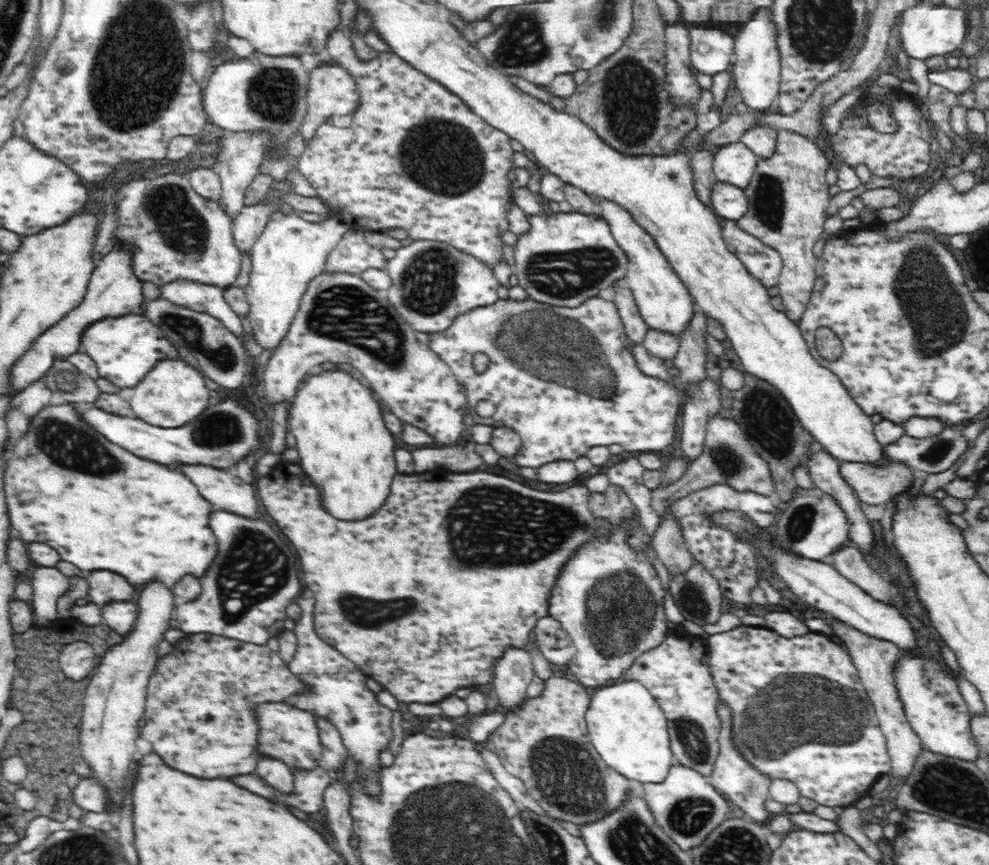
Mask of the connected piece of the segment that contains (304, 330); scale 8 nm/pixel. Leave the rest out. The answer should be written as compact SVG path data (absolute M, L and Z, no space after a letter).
M324 272L320 273L319 276L316 276L316 278L309 283L304 297L302 298L298 313L295 315L290 325L287 336L282 338L282 342L278 344L277 351L273 352L270 360L261 368L259 394L265 396L269 404L276 404L282 401L289 404L291 400L294 400L294 392L298 390L298 384L302 382L306 374L309 374L309 372L318 372L316 368L324 361L350 364L350 366L357 370L358 374L366 380L369 387L373 388L373 391L377 394L377 398L382 400L382 404L387 407L388 411L396 414L402 422L414 424L416 428L426 430L428 434L432 434L432 442L434 442L434 444L438 444L438 446L456 446L456 444L462 442L462 438L464 438L462 432L466 430L466 409L469 407L464 387L458 382L456 375L450 370L448 363L445 363L426 343L418 342L418 338L416 338L416 334L414 334L414 330L412 330L410 324L408 324L406 320L402 320L402 316L398 316L396 308L389 302L388 292L374 290L374 288L368 286L366 282L362 281L359 276L352 273Z

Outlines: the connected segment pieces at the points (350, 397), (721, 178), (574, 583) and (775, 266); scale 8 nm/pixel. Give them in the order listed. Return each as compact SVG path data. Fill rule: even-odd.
M344 372L314 376L308 384L304 384L290 408L287 420L288 430L296 437L296 451L303 473L311 480L320 493L322 504L330 508L330 516L336 520L358 521L374 516L386 498L390 496L390 484L394 480L396 462L394 436L386 428L380 416L379 402L374 402L368 386L362 386L358 380L346 376Z
M742 141L722 145L713 153L713 171L719 182L745 189L757 167L756 153Z
M612 482L605 492L593 492L589 506L597 520L608 520L609 535L592 537L574 551L568 562L560 568L549 594L549 615L562 623L575 646L575 656L562 669L573 674L573 679L586 686L600 686L609 680L618 680L638 656L658 648L668 631L664 602L668 588L664 587L656 566L646 555L652 546L653 535L636 518L636 505L628 492Z
M725 219L721 231L729 251L744 263L749 274L767 289L779 284L782 257L777 250L742 230L742 227L738 227L737 220Z

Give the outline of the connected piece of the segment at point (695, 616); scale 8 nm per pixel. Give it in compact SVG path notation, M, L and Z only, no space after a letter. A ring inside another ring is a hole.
M693 559L686 571L672 576L669 593L686 620L716 628L724 604L724 591L714 573L702 561Z

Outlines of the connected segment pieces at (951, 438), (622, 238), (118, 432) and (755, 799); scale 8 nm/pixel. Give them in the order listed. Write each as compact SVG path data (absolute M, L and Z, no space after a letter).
M945 423L940 432L925 437L914 437L912 435L902 436L894 444L884 445L886 456L897 462L903 462L910 466L918 474L940 474L950 470L970 448L968 436L964 431L966 424Z
M595 200L599 206L598 215L609 224L616 244L626 253L629 268L626 278L630 280L630 290L639 309L639 315L646 321L652 331L660 331L679 337L684 332L695 310L696 303L688 288L679 279L679 275L671 268L670 261L662 252L658 252L658 243L650 240L638 224L634 224L634 215L630 211L618 208L618 204L606 204L606 200Z
M220 402L218 406L210 406L197 418L178 428L162 428L143 422L142 419L116 416L98 408L88 411L79 409L79 415L89 428L93 428L112 444L140 458L161 464L176 464L180 467L194 463L226 470L258 448L256 420L236 402Z
M718 704L718 718L722 720L722 725L719 728L718 744L720 746L718 759L715 761L712 775L708 777L708 781L714 784L714 789L718 792L722 792L728 800L736 802L750 818L752 822L754 820L760 820L760 816L764 816L764 800L770 796L770 784L762 772L754 769L754 766L750 766L749 762L746 762L741 753L738 753L736 746L733 744L732 732L731 732L731 710L725 705Z

